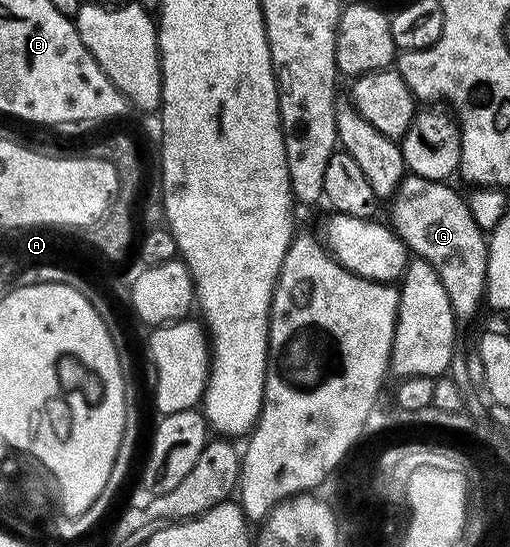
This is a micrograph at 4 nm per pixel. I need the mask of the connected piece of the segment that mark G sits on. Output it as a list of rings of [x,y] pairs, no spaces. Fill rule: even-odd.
[[[409,173],[401,181],[391,204],[393,204],[393,221],[391,220],[393,231],[404,242],[410,254],[423,258],[436,268],[458,322],[465,323],[473,318],[485,299],[488,240],[484,230],[479,228],[472,218],[468,200],[462,194],[460,196],[446,182],[427,180]]]

